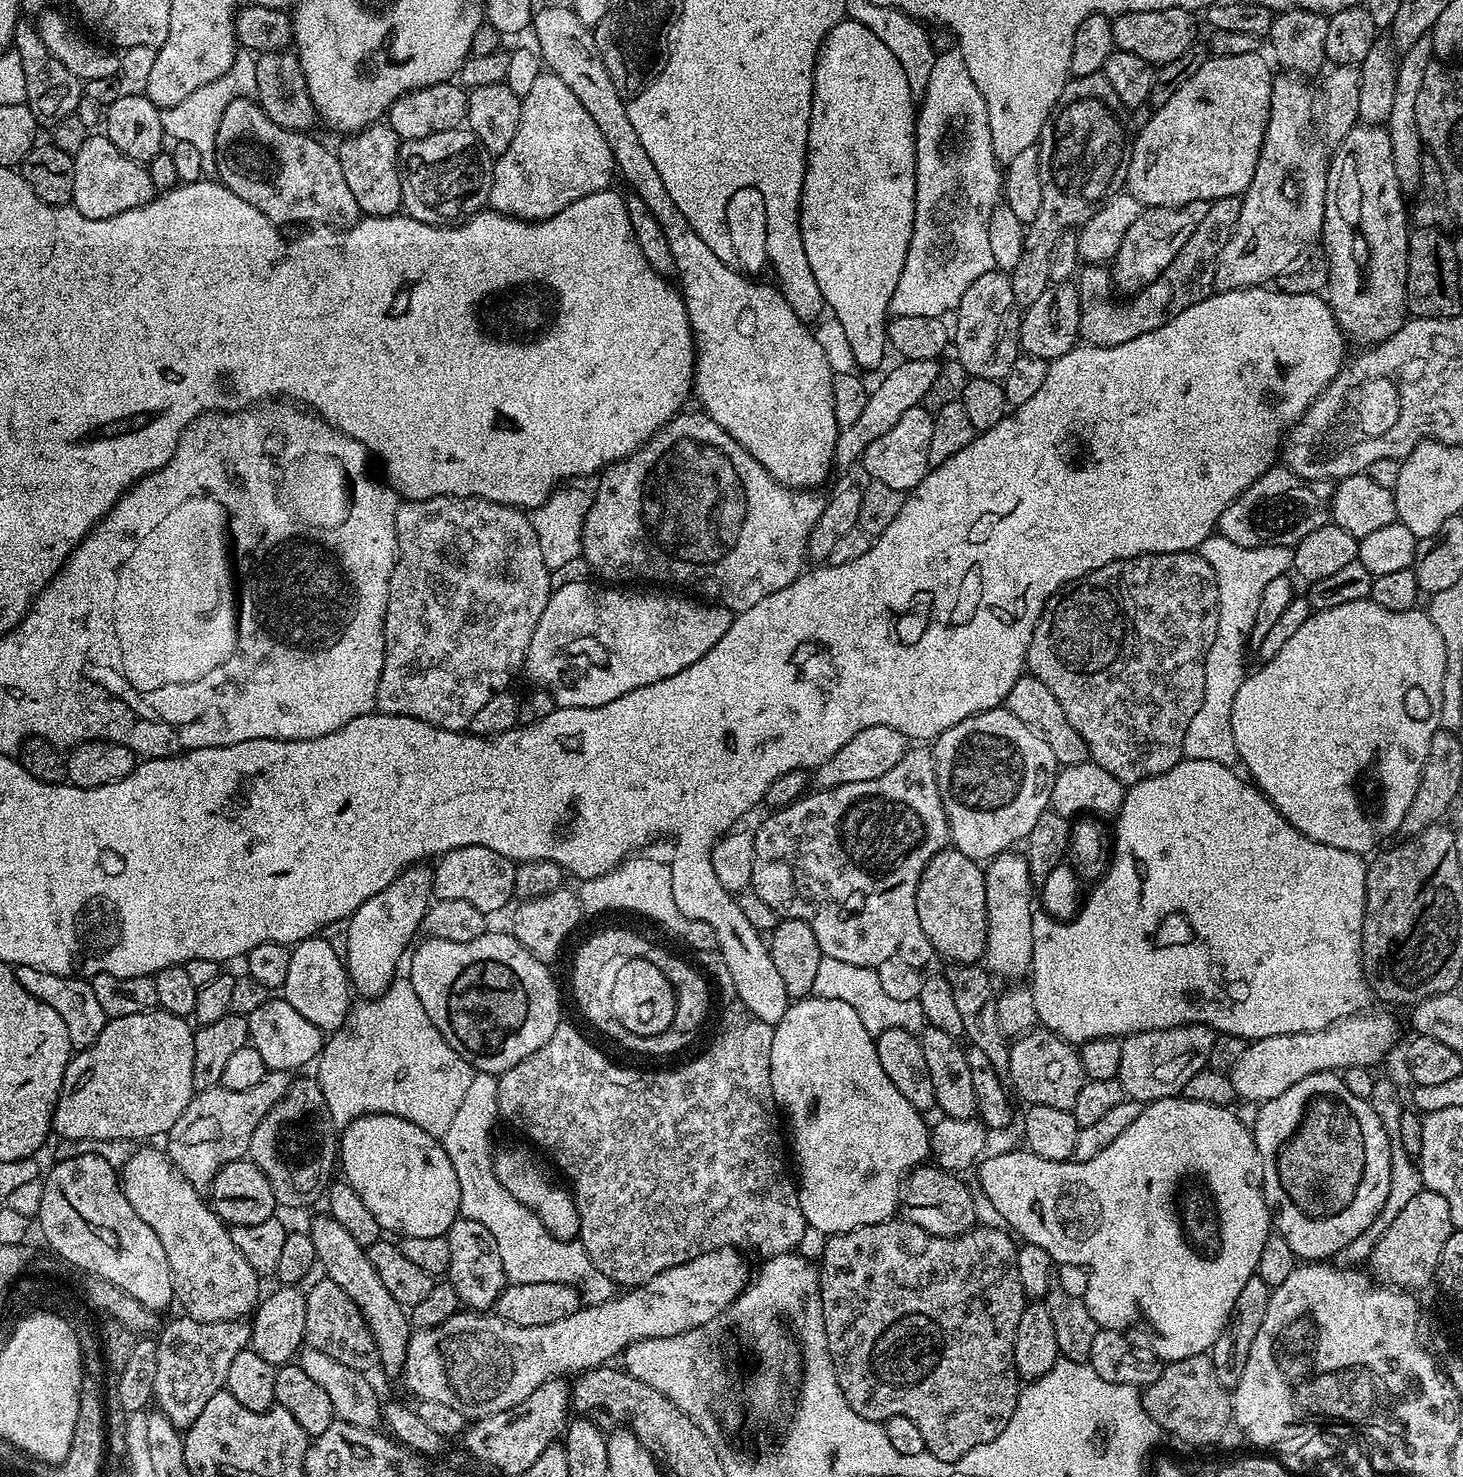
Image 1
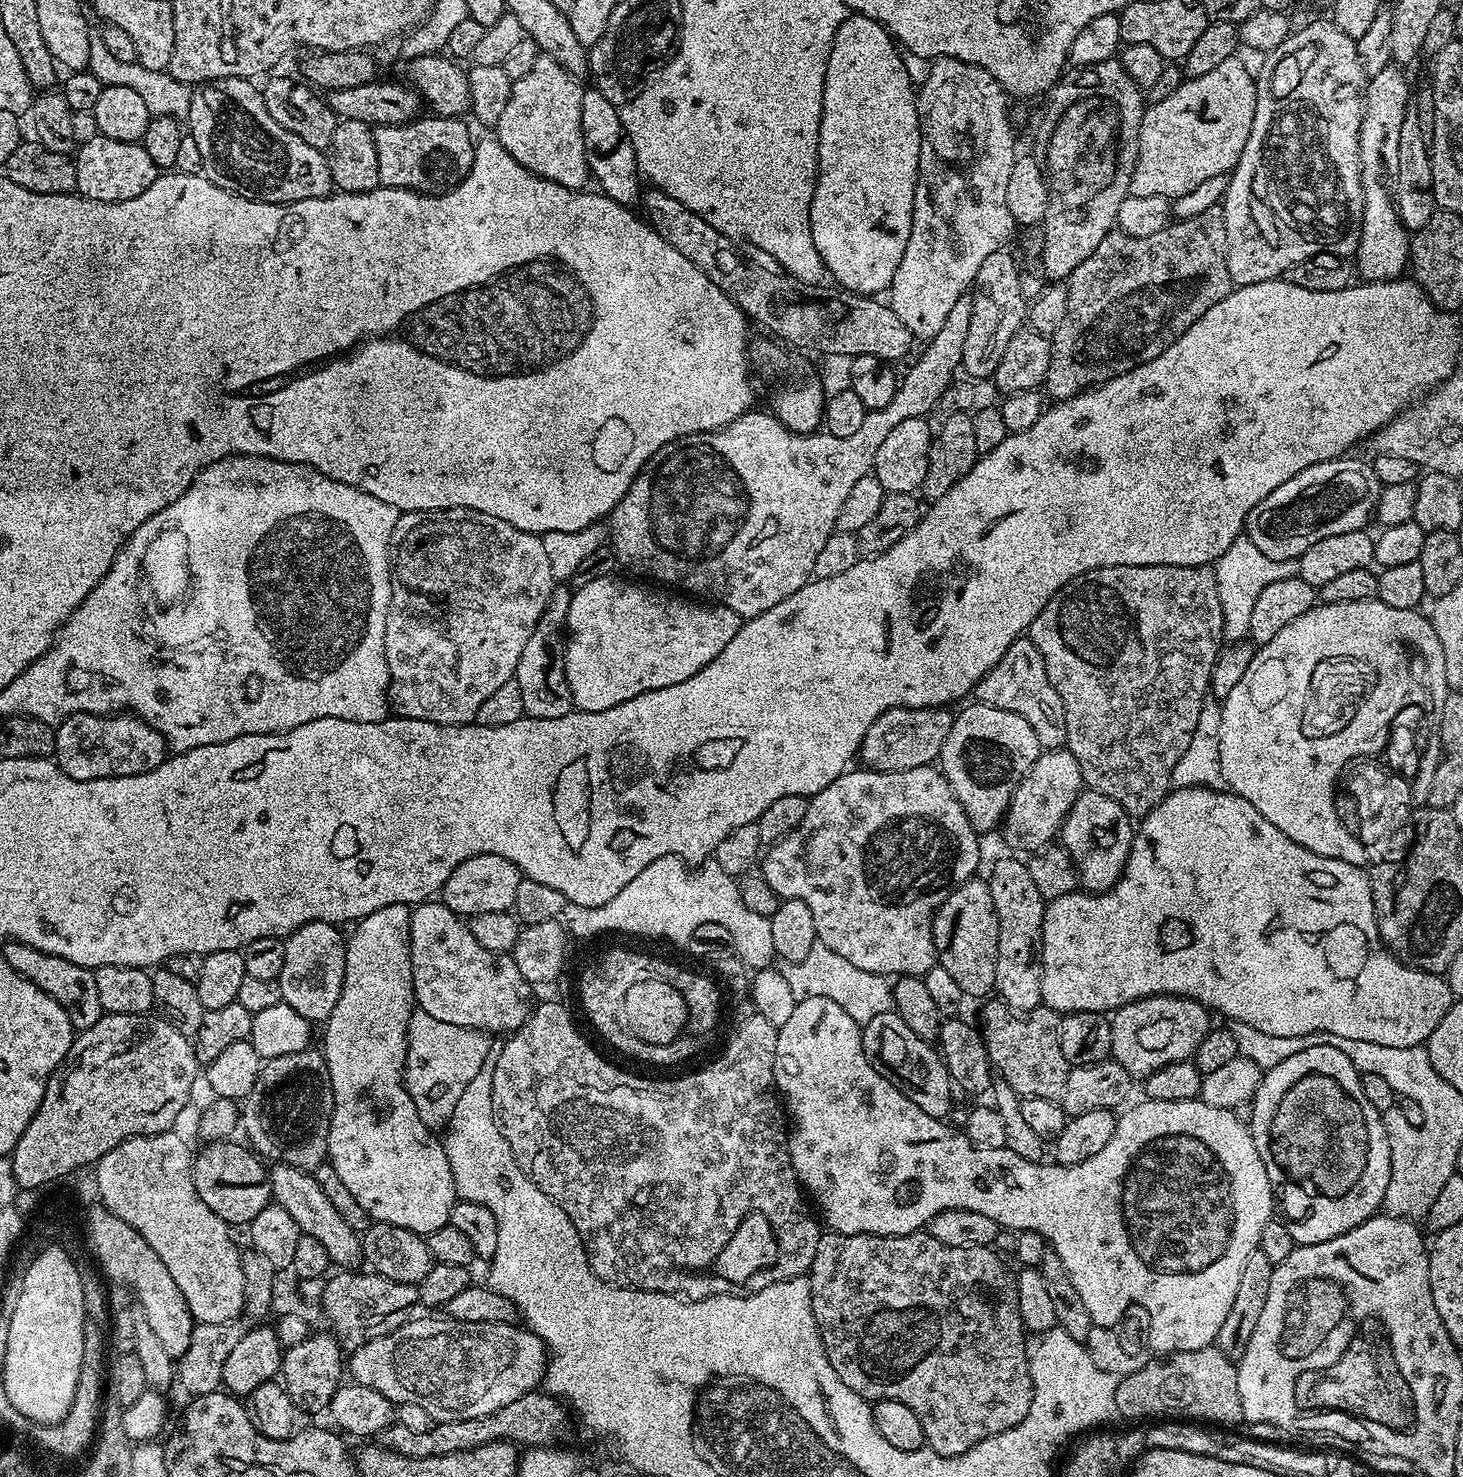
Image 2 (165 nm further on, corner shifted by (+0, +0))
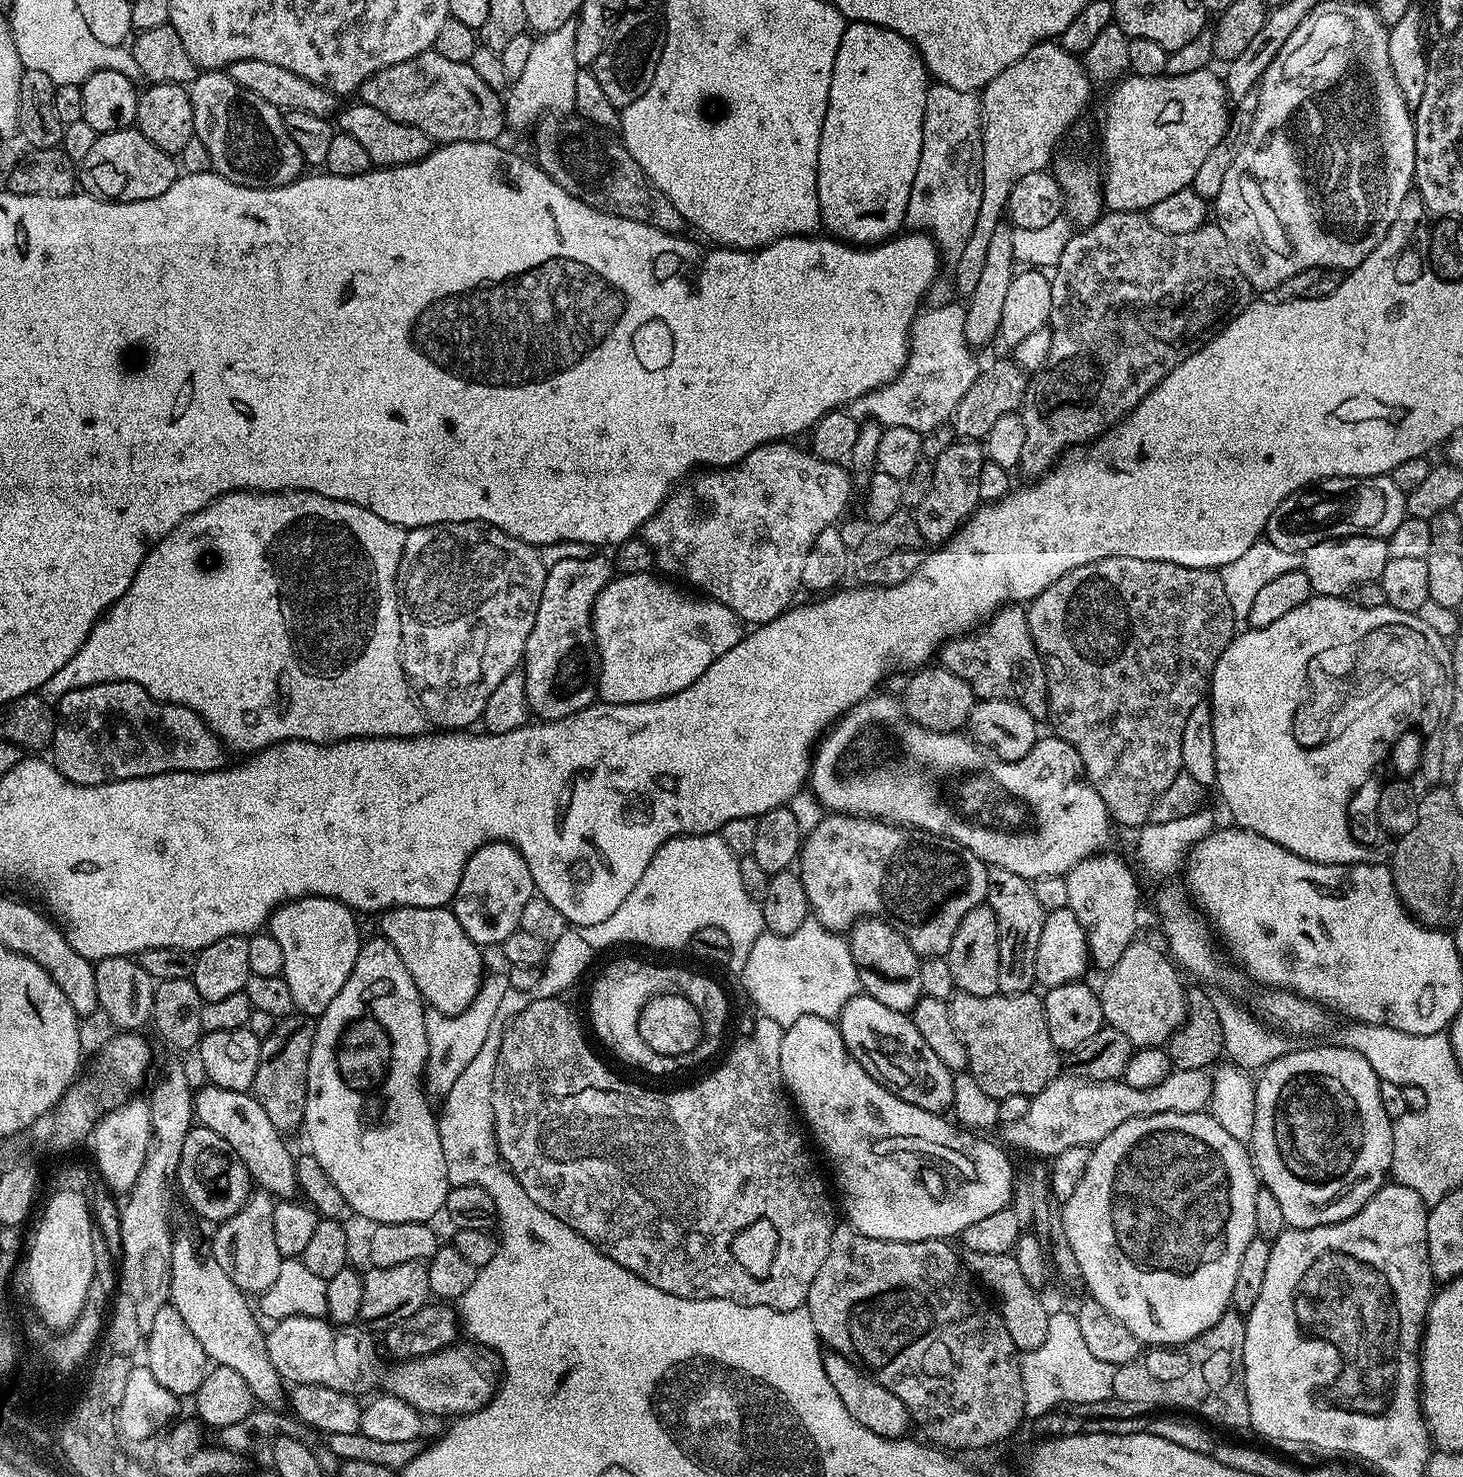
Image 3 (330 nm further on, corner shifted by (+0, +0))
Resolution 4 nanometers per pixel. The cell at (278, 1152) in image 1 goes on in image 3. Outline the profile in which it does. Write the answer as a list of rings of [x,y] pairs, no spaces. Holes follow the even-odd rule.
[[[293,1014],[279,1021],[267,1037],[260,1041],[258,1074],[254,1074],[251,1091],[266,1110],[270,1122],[279,1132],[291,1134],[304,1123],[308,1093],[308,1063],[314,1046],[316,1020],[311,1016]]]

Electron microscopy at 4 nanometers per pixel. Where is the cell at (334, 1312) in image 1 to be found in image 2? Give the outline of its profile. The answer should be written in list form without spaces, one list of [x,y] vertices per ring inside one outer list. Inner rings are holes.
[[[340,1270],[324,1280],[319,1307],[324,1308],[327,1327],[340,1344],[341,1349],[355,1350],[366,1346],[374,1338],[389,1336],[410,1318],[412,1307],[420,1304],[417,1285],[394,1282],[371,1270]]]

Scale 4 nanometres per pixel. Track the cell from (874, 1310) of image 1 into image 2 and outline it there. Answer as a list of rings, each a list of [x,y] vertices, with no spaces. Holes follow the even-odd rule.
[[[927,1230],[902,1234],[901,1236],[876,1236],[873,1232],[859,1232],[847,1236],[841,1232],[825,1231],[818,1242],[818,1250],[814,1254],[814,1262],[807,1273],[812,1299],[814,1322],[820,1331],[820,1341],[826,1350],[826,1358],[830,1358],[830,1366],[838,1373],[838,1378],[854,1390],[862,1399],[869,1402],[893,1400],[910,1406],[914,1414],[922,1422],[922,1430],[927,1447],[939,1456],[957,1456],[990,1438],[994,1434],[1002,1434],[1002,1430],[1010,1430],[1022,1422],[1030,1414],[1032,1401],[1032,1379],[1030,1378],[1030,1344],[1027,1344],[1022,1314],[1018,1310],[1018,1290],[1016,1276],[1008,1273],[1006,1265],[991,1247],[982,1246],[946,1246],[946,1242],[938,1242]]]

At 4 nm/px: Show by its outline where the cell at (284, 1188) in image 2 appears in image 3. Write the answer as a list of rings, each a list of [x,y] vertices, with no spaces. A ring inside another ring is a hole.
[[[208,1084],[195,1093],[194,1101],[195,1119],[230,1142],[230,1150],[242,1158],[253,1181],[263,1191],[273,1198],[292,1198],[297,1195],[296,1156],[284,1141],[287,1140],[285,1133],[279,1132],[274,1122],[270,1122],[266,1110],[262,1110],[251,1091],[226,1090],[216,1084]]]

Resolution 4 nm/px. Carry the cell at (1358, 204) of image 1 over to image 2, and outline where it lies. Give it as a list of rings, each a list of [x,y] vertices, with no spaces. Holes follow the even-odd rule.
[[[1389,66],[1378,70],[1378,74],[1368,76],[1364,85],[1364,117],[1360,127],[1360,181],[1364,187],[1364,217],[1360,220],[1360,241],[1354,253],[1354,268],[1361,281],[1395,280],[1405,275],[1410,264],[1408,245],[1410,233],[1400,221],[1396,213],[1393,197],[1384,189],[1384,175],[1395,173],[1398,166],[1398,134],[1402,131],[1402,118],[1410,108],[1410,88],[1408,80],[1396,66]]]

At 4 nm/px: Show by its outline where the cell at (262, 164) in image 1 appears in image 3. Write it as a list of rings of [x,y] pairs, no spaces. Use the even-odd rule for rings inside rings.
[[[204,70],[190,85],[196,137],[206,142],[214,171],[247,188],[277,188],[305,175],[302,150],[286,134],[280,109],[231,80],[227,71]]]

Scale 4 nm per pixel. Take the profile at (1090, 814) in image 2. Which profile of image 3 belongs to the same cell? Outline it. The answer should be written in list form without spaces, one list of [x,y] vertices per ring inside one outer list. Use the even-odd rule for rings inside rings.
[[[1104,850],[1070,869],[1064,881],[1070,898],[1067,907],[1086,934],[1091,963],[1101,970],[1112,968],[1122,958],[1122,950],[1137,939],[1140,928],[1140,884],[1131,866],[1112,850]]]

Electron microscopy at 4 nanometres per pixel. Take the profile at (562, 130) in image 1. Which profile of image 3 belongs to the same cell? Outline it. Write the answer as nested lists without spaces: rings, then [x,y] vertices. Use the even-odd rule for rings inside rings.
[[[575,23],[558,26],[558,30],[539,33],[530,46],[530,55],[522,74],[511,81],[506,92],[504,118],[509,129],[531,129],[545,114],[568,114],[575,109],[574,82],[578,65],[574,58]]]

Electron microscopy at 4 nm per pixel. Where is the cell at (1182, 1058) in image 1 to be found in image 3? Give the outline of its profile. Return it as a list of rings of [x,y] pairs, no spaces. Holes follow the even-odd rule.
[[[1143,938],[1133,940],[1126,950],[1122,950],[1122,958],[1107,969],[1105,976],[1108,977],[1098,984],[1107,1027],[1122,1030],[1122,1034],[1130,1038],[1133,1049],[1167,1045],[1187,1016],[1186,984],[1180,981],[1177,965],[1161,952]]]

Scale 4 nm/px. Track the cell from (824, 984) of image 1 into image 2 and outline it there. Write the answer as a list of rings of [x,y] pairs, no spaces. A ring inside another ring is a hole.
[[[819,942],[812,947],[810,954],[806,954],[806,958],[796,964],[787,965],[786,977],[790,990],[796,997],[830,998],[830,1002],[838,1002],[838,1006],[842,1006],[842,1010],[846,1010],[846,1014],[850,1014],[850,1018],[854,1018],[854,1022],[861,1026],[870,1022],[870,1018],[878,1018],[878,1014],[893,1011],[889,977],[858,970],[858,966],[846,962],[846,958],[834,954],[825,944]]]

